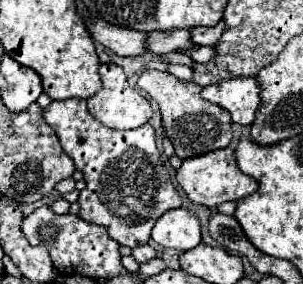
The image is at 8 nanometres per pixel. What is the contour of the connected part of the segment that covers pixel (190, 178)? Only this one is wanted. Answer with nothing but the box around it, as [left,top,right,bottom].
[177,147,257,209]

